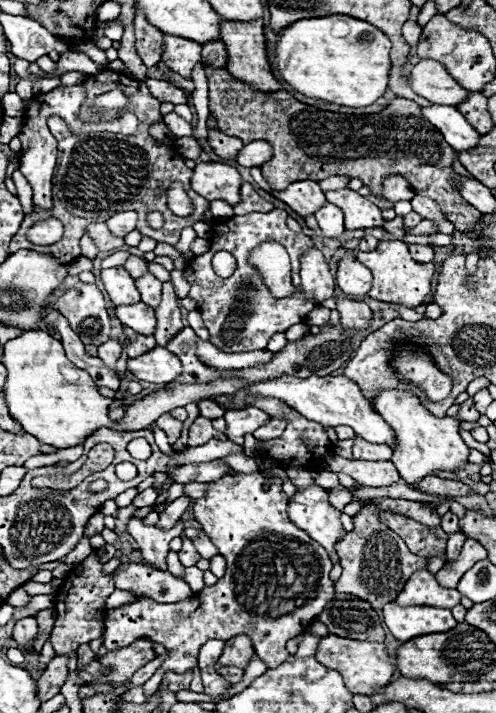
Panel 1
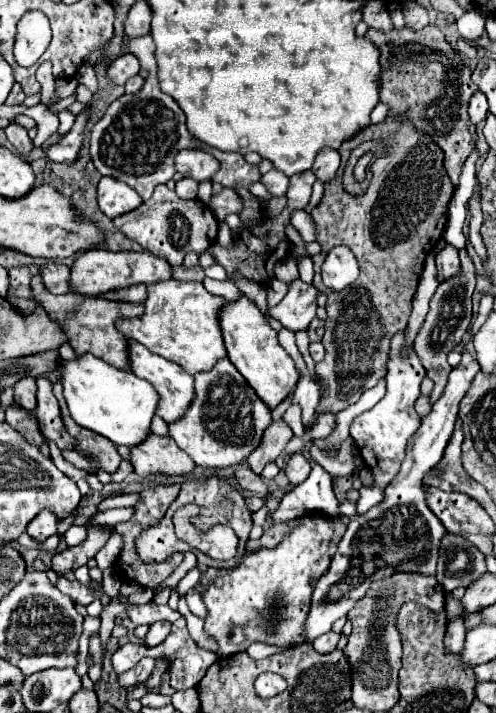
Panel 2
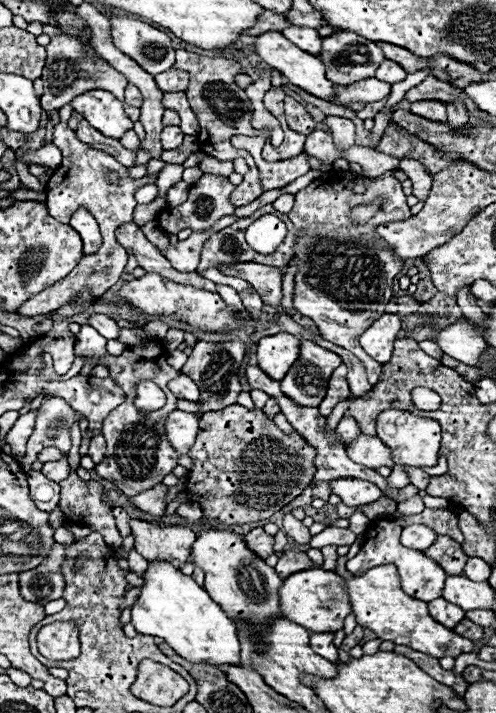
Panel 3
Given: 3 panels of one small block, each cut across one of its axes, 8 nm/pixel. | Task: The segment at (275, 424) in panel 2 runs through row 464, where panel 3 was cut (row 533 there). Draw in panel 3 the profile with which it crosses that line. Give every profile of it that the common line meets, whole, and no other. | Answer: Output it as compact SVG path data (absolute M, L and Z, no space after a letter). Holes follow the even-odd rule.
M254 528L250 534L246 534L244 542L254 554L258 554L258 558L268 558L270 554L274 554L274 550L272 550L274 538L268 536L262 528Z

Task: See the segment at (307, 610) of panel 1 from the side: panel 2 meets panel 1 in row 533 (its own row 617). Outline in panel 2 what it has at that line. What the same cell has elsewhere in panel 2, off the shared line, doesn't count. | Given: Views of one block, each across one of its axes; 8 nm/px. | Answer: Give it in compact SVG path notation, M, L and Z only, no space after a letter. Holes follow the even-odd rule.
M306 514L300 520L300 526L276 548L248 552L242 558L242 564L224 576L218 576L208 586L204 594L208 610L204 630L218 642L218 658L244 652L254 638L266 644L292 644L302 640L302 624L310 606L312 580L328 570L344 530L346 528L332 518Z

